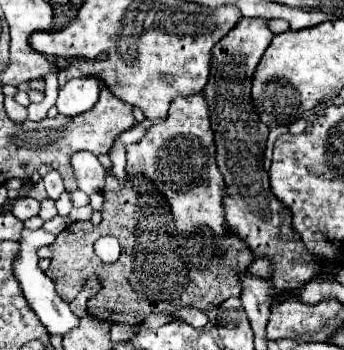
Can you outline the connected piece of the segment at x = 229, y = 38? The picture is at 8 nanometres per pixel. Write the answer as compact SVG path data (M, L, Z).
M241 18L237 26L213 46L211 74L203 92L211 110L209 116L211 128L215 132L219 170L227 184L227 196L223 204L227 228L233 234L239 234L247 246L251 246L255 258L271 258L271 264L275 266L271 284L275 288L275 298L279 300L283 294L291 294L291 290L299 290L299 286L305 286L311 278L315 278L319 274L319 264L293 232L291 212L271 194L269 176L263 168L263 150L269 128L255 112L251 100L251 78L273 36L275 34L269 30L269 20Z

